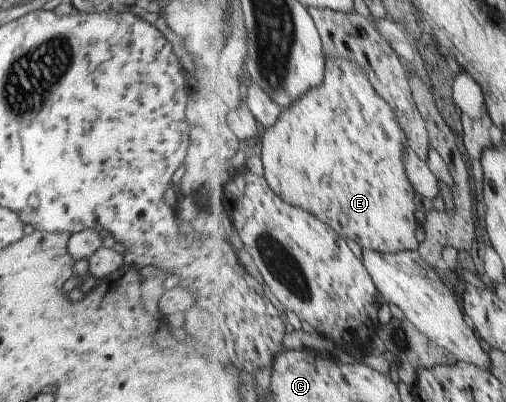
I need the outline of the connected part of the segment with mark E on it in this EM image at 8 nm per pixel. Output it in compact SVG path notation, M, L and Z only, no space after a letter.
M336 57L336 59L326 59L326 77L324 83L320 87L310 89L308 93L304 93L304 97L300 97L298 101L294 101L288 109L284 109L282 117L276 121L276 125L272 125L270 129L263 129L261 138L258 141L256 151L259 153L263 163L262 169L268 183L272 186L283 201L288 201L294 207L302 207L304 211L312 213L319 217L326 225L335 229L344 239L353 239L362 249L372 249L384 253L400 253L405 251L416 251L420 249L420 242L416 239L416 203L414 203L414 195L416 195L415 185L412 185L406 166L404 165L404 153L406 153L408 141L404 129L400 125L396 117L395 110L384 101L384 97L374 89L374 85L370 83L366 71L350 59L344 57Z

